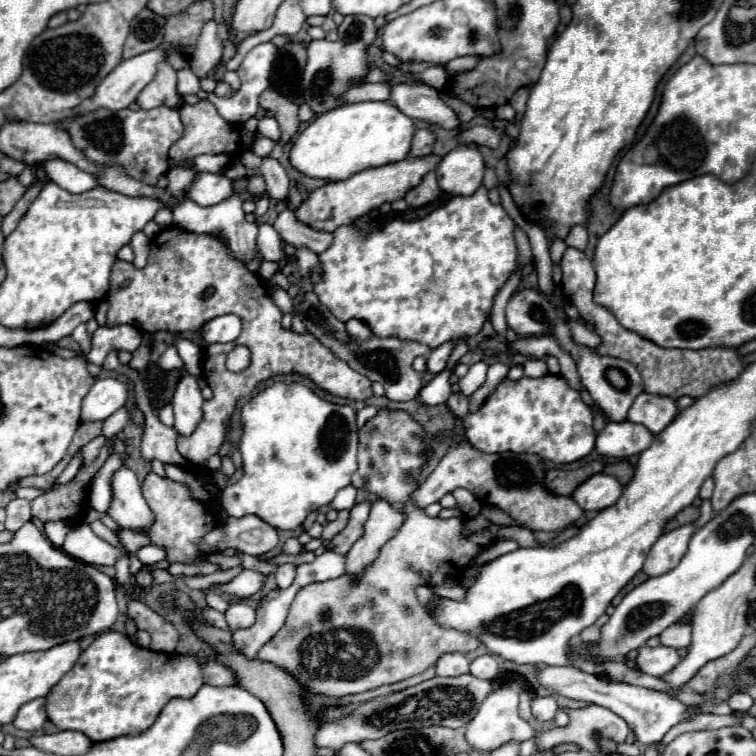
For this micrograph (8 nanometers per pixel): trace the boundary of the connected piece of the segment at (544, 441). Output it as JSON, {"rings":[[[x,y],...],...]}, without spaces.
{"rings":[[[557,374],[515,382],[503,380],[477,412],[463,416],[463,428],[471,446],[487,454],[525,452],[555,464],[569,464],[581,460],[595,448],[591,408]]]}

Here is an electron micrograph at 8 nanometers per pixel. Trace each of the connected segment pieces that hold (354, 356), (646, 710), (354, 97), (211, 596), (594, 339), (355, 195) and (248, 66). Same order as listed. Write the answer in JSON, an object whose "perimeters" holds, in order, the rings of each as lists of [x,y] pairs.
{"perimeters":[[[[305,292],[301,298],[301,320],[307,326],[307,330],[321,340],[321,344],[325,344],[329,350],[333,350],[333,354],[341,360],[345,360],[353,370],[361,372],[363,376],[367,376],[369,380],[377,380],[381,384],[385,384],[385,396],[389,400],[395,402],[405,402],[411,400],[419,388],[421,388],[421,374],[415,372],[411,368],[413,358],[417,356],[429,356],[431,348],[417,344],[417,342],[407,342],[407,340],[399,340],[399,338],[377,338],[371,336],[365,342],[359,342],[351,336],[347,336],[345,332],[345,324],[339,322],[315,296],[315,292]]],[[[541,666],[539,668],[539,680],[545,688],[573,698],[573,700],[585,700],[585,702],[593,702],[597,706],[607,706],[611,712],[615,712],[617,716],[621,716],[629,728],[635,732],[637,740],[651,746],[663,740],[663,736],[679,722],[683,720],[691,720],[691,708],[685,706],[683,702],[679,702],[677,698],[657,692],[657,690],[649,690],[649,688],[639,688],[639,686],[631,686],[625,682],[611,682],[611,680],[603,680],[597,678],[593,674],[585,674],[579,668],[573,666]]],[[[359,84],[341,94],[343,104],[347,102],[365,102],[365,100],[389,100],[389,84]]],[[[209,588],[207,594],[205,594],[205,598],[207,598],[207,604],[209,604],[211,608],[219,610],[219,612],[225,612],[227,606],[229,606],[229,602],[225,602],[225,600],[219,596],[219,590],[217,590],[217,588]]],[[[568,319],[567,322],[569,322],[573,338],[577,343],[593,349],[600,345],[601,338],[586,328],[581,321]]],[[[425,156],[425,158],[409,158],[403,162],[395,162],[387,168],[371,168],[367,172],[359,172],[347,180],[339,180],[339,182],[329,182],[321,188],[315,188],[307,200],[303,200],[297,210],[295,210],[295,218],[301,224],[311,226],[313,230],[321,230],[321,232],[335,232],[335,228],[343,226],[343,224],[351,224],[357,218],[365,216],[371,208],[377,208],[385,202],[395,202],[399,198],[403,198],[407,194],[407,190],[411,190],[413,186],[417,186],[421,182],[421,178],[435,168],[439,162],[437,156]]],[[[271,42],[255,46],[239,66],[237,74],[241,78],[241,88],[237,94],[229,98],[221,98],[209,93],[207,100],[211,100],[217,112],[231,124],[243,126],[245,120],[257,114],[259,110],[259,96],[263,90],[269,88],[271,68],[277,58],[277,46]]]]}

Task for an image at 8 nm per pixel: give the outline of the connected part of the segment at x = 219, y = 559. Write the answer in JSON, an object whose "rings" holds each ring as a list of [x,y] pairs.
{"rings":[[[235,552],[235,556],[231,556],[231,558],[227,558],[227,556],[223,556],[223,554],[209,554],[207,556],[207,560],[211,562],[211,564],[217,564],[221,570],[231,570],[231,568],[237,568],[237,566],[241,566],[241,560],[243,560],[243,552]]]}

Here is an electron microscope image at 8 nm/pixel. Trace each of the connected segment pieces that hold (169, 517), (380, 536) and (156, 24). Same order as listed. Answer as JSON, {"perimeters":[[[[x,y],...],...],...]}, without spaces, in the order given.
{"perimeters":[[[[149,472],[147,478],[143,480],[143,496],[155,516],[155,524],[151,524],[151,528],[147,528],[147,536],[151,540],[151,544],[165,548],[167,562],[181,562],[181,564],[191,564],[201,552],[199,552],[199,540],[211,530],[215,528],[219,522],[211,510],[209,504],[203,504],[201,500],[197,500],[191,490],[181,484],[175,482],[171,478],[163,478],[155,472]]],[[[377,500],[371,508],[371,516],[363,526],[363,536],[353,544],[353,548],[347,554],[347,572],[361,576],[363,568],[371,564],[379,548],[395,536],[397,528],[403,524],[403,514],[393,510],[385,500]]],[[[149,8],[139,12],[131,22],[131,30],[123,48],[123,58],[133,58],[147,50],[159,48],[163,42],[163,26],[165,26],[163,16],[151,12]]]]}

